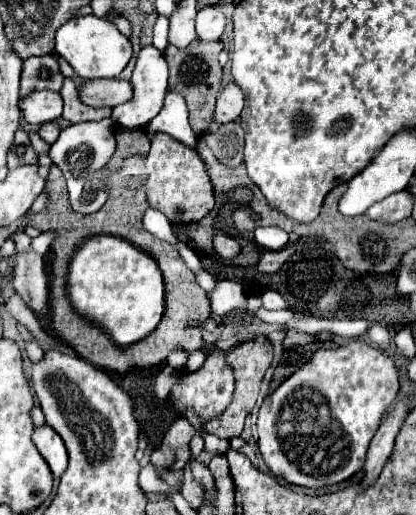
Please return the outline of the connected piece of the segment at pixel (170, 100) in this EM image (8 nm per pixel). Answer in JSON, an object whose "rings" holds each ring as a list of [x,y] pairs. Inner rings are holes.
{"rings":[[[167,87],[165,93],[165,105],[163,109],[145,125],[147,139],[151,141],[155,133],[167,133],[181,141],[183,145],[195,149],[197,147],[197,137],[191,131],[191,125],[187,121],[187,103],[181,97],[179,91]]]}

